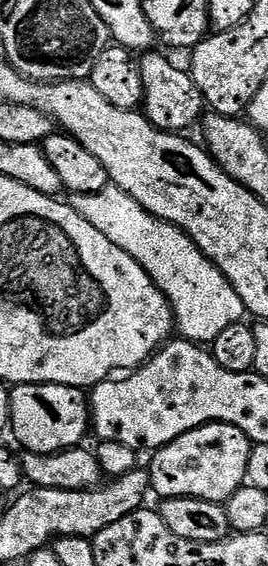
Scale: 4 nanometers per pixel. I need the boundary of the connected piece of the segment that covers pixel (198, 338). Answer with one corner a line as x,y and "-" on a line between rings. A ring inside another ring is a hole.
113,186
96,194
71,195
68,203
92,222
108,242
120,246
120,250
127,252
146,271
148,278
168,298
177,331
185,339
210,346
226,327
243,323
247,310
240,294
236,294
225,274
197,248
187,232
156,218
136,198

